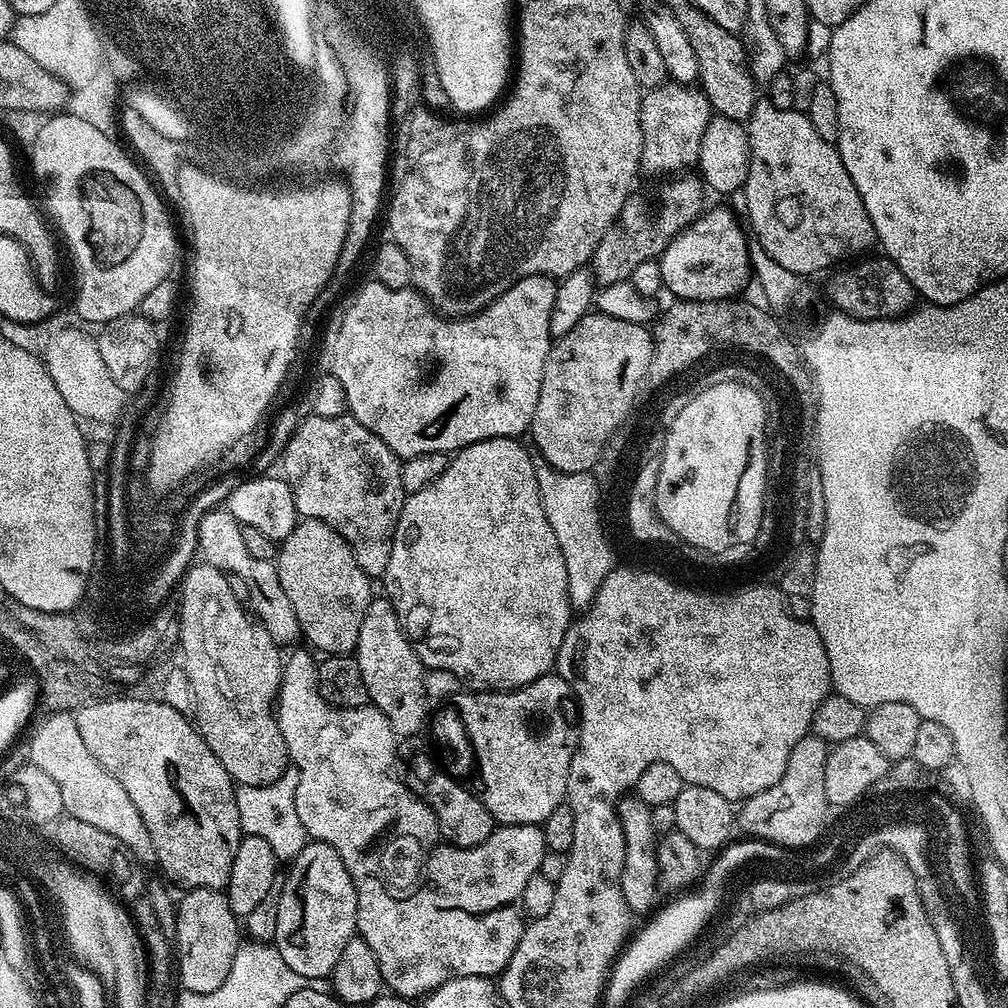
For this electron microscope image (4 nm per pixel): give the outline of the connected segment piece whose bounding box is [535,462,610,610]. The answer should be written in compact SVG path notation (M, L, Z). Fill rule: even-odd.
M543 462L535 465L538 494L542 498L542 510L546 510L546 518L550 522L550 530L554 530L554 538L558 538L558 550L562 550L562 558L566 562L566 582L568 583L568 601L573 609L584 610L598 594L598 586L609 576L608 548L604 548L604 540L600 540L600 524L596 524L596 507L602 502L602 484L592 472L566 474L554 470Z

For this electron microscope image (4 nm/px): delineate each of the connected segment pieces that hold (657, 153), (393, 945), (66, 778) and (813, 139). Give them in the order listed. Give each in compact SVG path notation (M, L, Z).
M675 82L663 88L650 88L644 97L644 157L640 167L652 178L668 178L683 173L697 163L702 150L702 136L713 118L713 110L706 94L699 87Z
M506 824L493 827L490 838L486 838L486 842L482 842L473 848L456 848L447 842L433 847L432 851L428 853L422 869L422 880L424 876L424 885L422 885L413 896L408 896L405 900L388 900L387 894L380 889L383 888L381 881L375 878L361 879L356 885L356 932L361 939L366 942L369 952L374 954L376 969L380 971L380 979L383 987L394 996L423 998L427 996L433 988L437 988L439 984L455 976L499 977L505 966L510 962L510 958L514 954L514 950L518 946L518 942L524 933L526 920L522 915L520 906L522 890L526 890L526 882L530 882L532 875L540 871L540 863L542 862L545 851L544 830L541 825Z
M53 712L43 719L32 741L26 744L26 751L29 761L58 786L65 813L89 826L98 826L98 830L106 830L110 838L118 838L118 842L122 842L122 846L129 848L133 854L147 853L150 830L146 830L146 822L142 822L138 806L130 802L130 794L126 794L126 790L122 790L115 778L106 774L106 770L102 770L102 766L98 766L96 759L86 750L78 734L75 715L71 712Z
M760 98L746 124L751 160L747 182L742 189L747 200L744 212L758 235L755 236L757 243L783 269L799 276L814 274L875 245L873 223L866 213L857 187L842 165L840 152L818 134L807 113L796 109L778 110L767 98Z

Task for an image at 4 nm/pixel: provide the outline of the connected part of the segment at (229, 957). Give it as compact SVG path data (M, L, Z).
M193 888L183 895L174 912L174 968L180 971L179 987L194 994L210 994L226 982L230 962L234 962L234 954L242 943L242 932L239 927L236 929L238 918L230 910L223 891Z

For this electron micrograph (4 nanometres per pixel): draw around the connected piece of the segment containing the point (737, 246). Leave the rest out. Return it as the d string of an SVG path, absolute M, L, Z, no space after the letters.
M725 206L725 208L712 208L709 207L705 211L704 215L698 217L690 227L684 229L684 231L679 232L676 237L670 242L670 246L666 246L666 250L658 257L658 263L660 269L662 270L662 278L664 279L664 287L670 293L673 292L673 297L682 300L730 300L741 295L740 292L744 288L744 279L749 279L750 276L750 265L748 262L748 246L750 243L749 237L744 237L744 232L740 229L740 224L736 221L737 213L733 211L731 207Z

